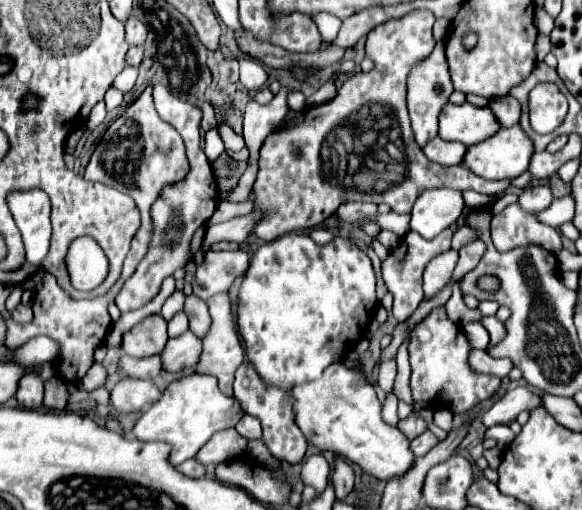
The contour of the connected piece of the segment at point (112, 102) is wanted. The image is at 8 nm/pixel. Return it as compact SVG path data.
M109 88L107 90L107 94L105 94L105 104L107 104L107 112L111 112L111 110L115 110L119 104L123 102L123 94L119 92L119 90L115 90L115 88Z

